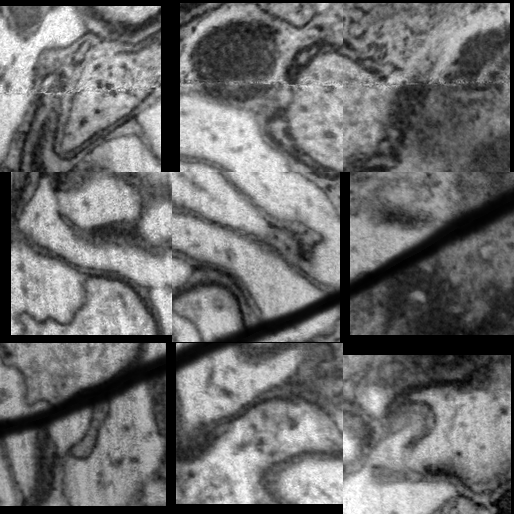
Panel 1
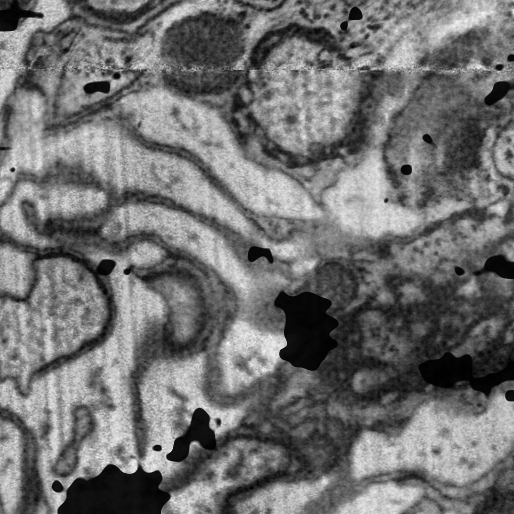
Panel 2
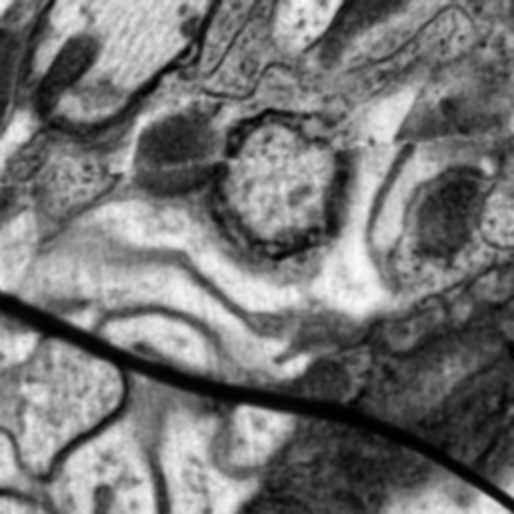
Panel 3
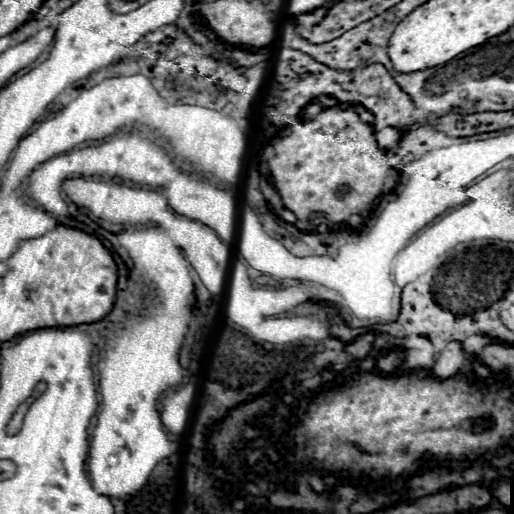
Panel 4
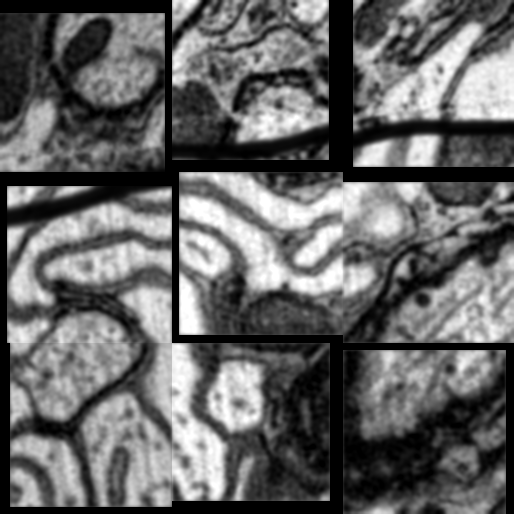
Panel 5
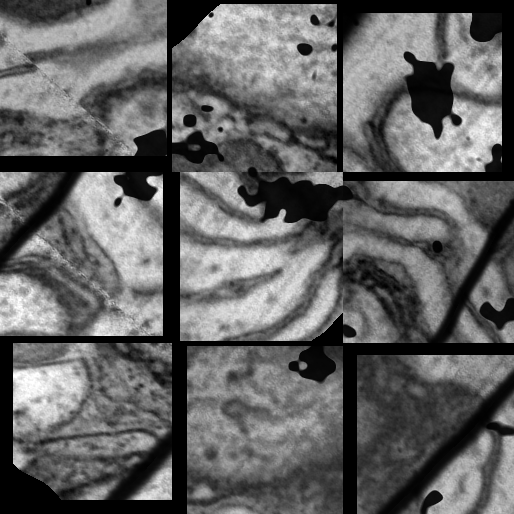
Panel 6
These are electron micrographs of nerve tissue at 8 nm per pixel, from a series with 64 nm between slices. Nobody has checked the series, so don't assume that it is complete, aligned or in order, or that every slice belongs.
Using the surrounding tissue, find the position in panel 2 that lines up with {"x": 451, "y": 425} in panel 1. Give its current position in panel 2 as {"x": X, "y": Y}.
{"x": 426, "y": 423}

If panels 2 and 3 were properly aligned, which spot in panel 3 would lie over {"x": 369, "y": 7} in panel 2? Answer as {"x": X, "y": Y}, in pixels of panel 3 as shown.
{"x": 343, "y": 85}

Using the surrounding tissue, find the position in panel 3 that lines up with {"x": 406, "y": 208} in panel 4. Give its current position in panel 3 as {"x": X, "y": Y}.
{"x": 357, "y": 184}

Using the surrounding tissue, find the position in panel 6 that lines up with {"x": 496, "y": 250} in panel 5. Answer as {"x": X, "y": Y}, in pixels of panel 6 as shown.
{"x": 274, "y": 93}

